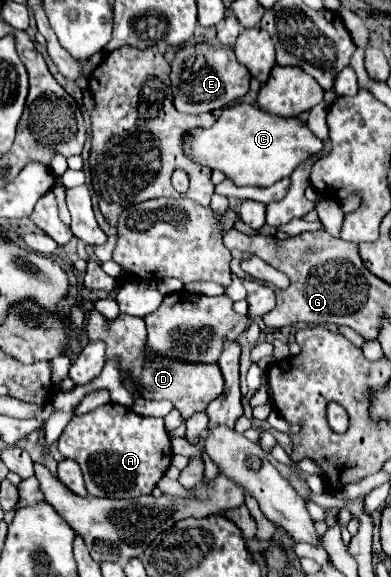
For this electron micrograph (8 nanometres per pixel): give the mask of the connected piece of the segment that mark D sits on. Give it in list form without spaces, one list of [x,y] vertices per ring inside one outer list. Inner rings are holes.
[[[92,308],[86,316],[86,336],[92,342],[100,340],[106,344],[106,360],[116,360],[122,372],[130,372],[140,396],[146,400],[170,400],[174,408],[180,410],[184,420],[196,412],[204,412],[206,404],[210,404],[224,390],[224,378],[218,364],[184,362],[168,356],[146,358],[146,326],[142,318],[118,314],[116,320],[106,320],[96,308]]]

